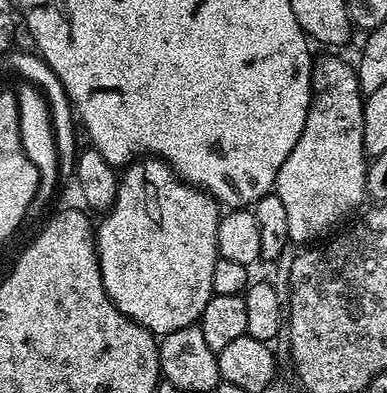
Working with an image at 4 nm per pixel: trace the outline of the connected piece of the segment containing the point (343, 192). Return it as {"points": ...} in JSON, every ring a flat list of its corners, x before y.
{"points":[[325,57,313,66,313,100,291,155,283,159,275,192,287,210,290,242,313,243,340,217,366,200,365,171,367,158,363,147,363,94,352,64,337,57]]}

